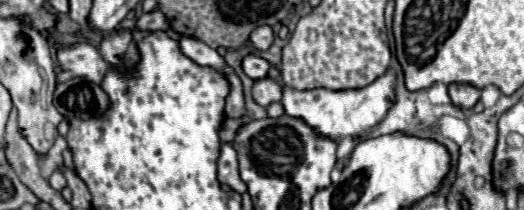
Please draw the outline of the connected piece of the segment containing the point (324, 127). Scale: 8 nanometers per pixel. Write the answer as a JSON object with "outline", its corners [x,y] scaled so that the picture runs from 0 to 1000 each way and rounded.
{"outline":[[[737,338],[733,357],[725,357],[718,386],[710,386],[706,405],[698,405],[691,424],[630,433],[630,424],[607,414],[607,424],[569,433],[569,424],[557,424],[557,414],[542,414],[538,500],[546,519],[546,548],[573,557],[592,605],[599,605],[611,643],[649,671],[653,652],[664,652],[664,643],[683,652],[695,614],[721,595],[756,481],[752,414],[756,414],[756,357],[744,348],[744,338]]]}

